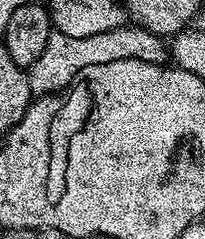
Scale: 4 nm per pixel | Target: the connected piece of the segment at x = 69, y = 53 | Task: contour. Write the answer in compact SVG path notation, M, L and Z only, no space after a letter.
M125 25L118 29L110 29L110 33L94 33L94 37L66 37L66 33L53 30L46 41L46 49L42 49L42 57L38 57L38 61L34 61L34 65L27 68L26 74L33 96L39 97L49 93L59 93L71 87L76 75L90 65L106 65L106 61L146 61L167 64L169 59L170 51L165 40L161 36L150 33L145 27Z

